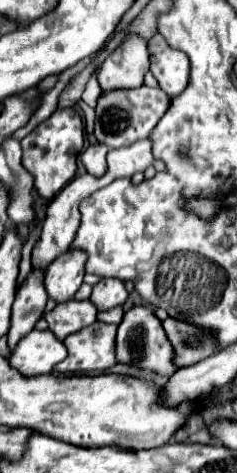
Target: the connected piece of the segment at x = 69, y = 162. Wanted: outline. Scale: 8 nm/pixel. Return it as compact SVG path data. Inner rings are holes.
M75 109L57 111L57 117L49 117L39 123L23 141L23 165L35 179L35 189L41 197L53 199L77 173L77 155L83 149L83 121Z

